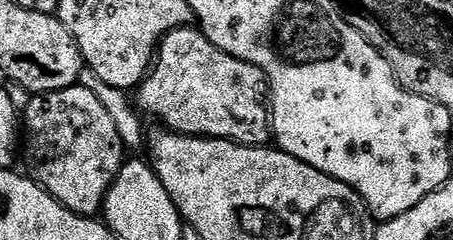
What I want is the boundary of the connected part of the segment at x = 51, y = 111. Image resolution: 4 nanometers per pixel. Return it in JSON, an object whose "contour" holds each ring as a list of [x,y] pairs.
{"contour":[[[78,84],[49,94],[32,94],[28,106],[22,111],[22,130],[28,133],[22,138],[22,154],[28,157],[27,173],[70,212],[99,215],[109,186],[126,161],[126,148],[114,128],[114,120],[110,120],[106,108],[102,108],[102,100]]]}

